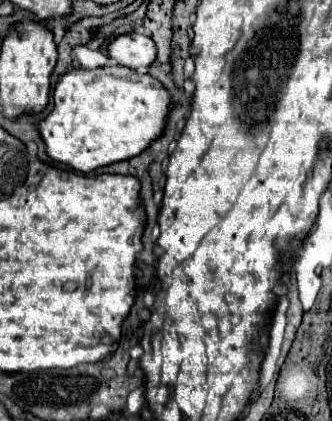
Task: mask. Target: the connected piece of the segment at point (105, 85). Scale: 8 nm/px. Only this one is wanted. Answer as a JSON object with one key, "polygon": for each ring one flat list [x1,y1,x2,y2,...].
{"polygon":[[104,66,96,70,74,68,60,76,54,88,54,108,40,122,40,134,52,160,62,162,78,172,94,172,96,168,134,158,142,154,154,140,158,140,166,130,170,104,170,92,162,86,162,82,156,82,156,78,148,74,140,74,138,70,124,66]]}

